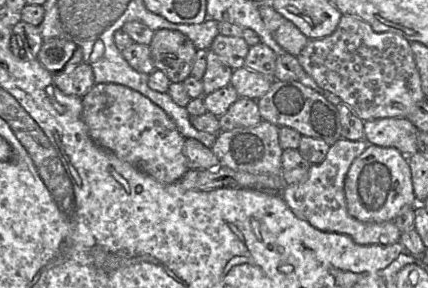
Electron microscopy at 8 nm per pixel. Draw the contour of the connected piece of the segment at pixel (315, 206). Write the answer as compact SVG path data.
M339 139L331 145L320 164L312 164L306 180L286 185L281 195L292 212L313 227L349 236L359 245L392 245L399 242L401 232L393 221L383 223L362 222L350 215L345 197L345 178L353 161L371 145L367 140Z

